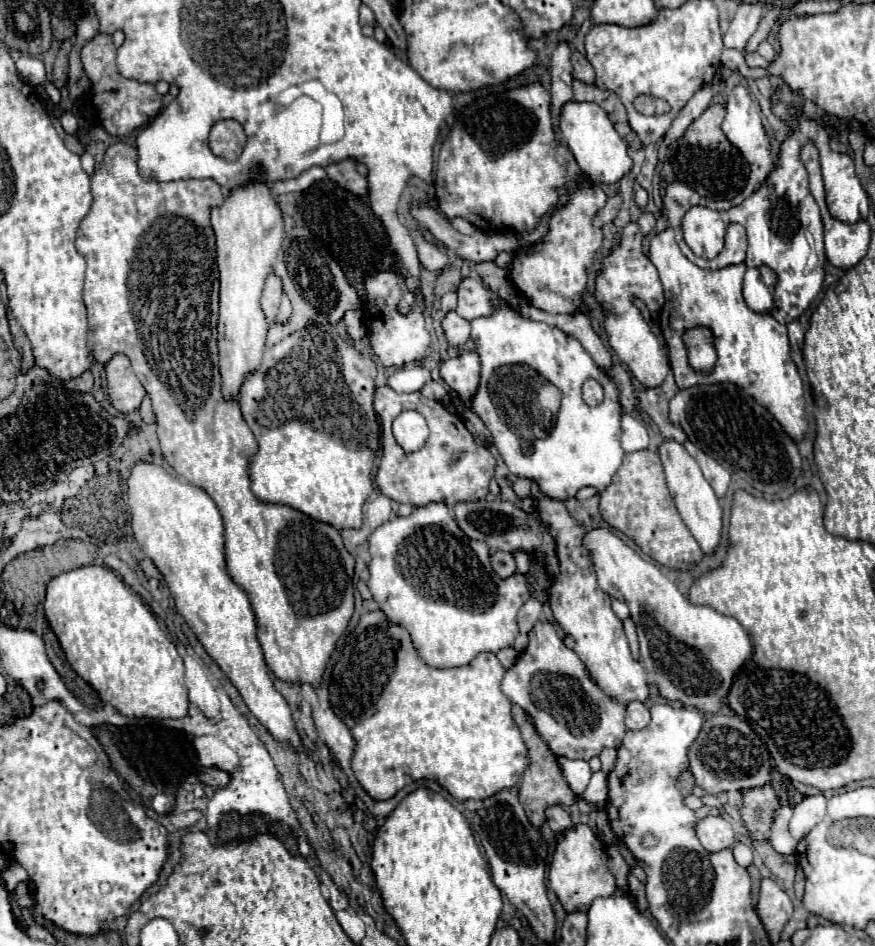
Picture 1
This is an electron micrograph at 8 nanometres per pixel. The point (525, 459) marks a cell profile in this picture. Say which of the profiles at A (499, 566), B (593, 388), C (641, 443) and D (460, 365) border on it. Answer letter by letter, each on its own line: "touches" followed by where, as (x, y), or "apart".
A: apart
B: touches (582, 394)
C: touches (619, 434)
D: touches (479, 376)

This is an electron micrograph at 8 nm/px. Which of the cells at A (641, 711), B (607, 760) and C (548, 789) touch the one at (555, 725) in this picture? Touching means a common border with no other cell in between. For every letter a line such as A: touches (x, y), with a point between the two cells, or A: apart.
A: touches (624, 718)
B: touches (606, 747)
C: touches (544, 740)

